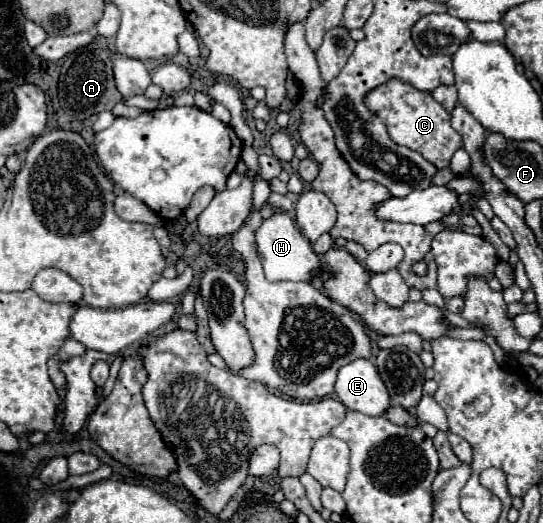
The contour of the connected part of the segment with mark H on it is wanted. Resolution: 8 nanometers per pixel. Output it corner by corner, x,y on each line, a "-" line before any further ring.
275,212
273,216
265,218
259,230
255,230
257,254
263,262
265,276
269,282
293,280
293,282
307,282
313,278
313,270
321,268
321,256
317,256
307,238
301,236
295,222
285,212

